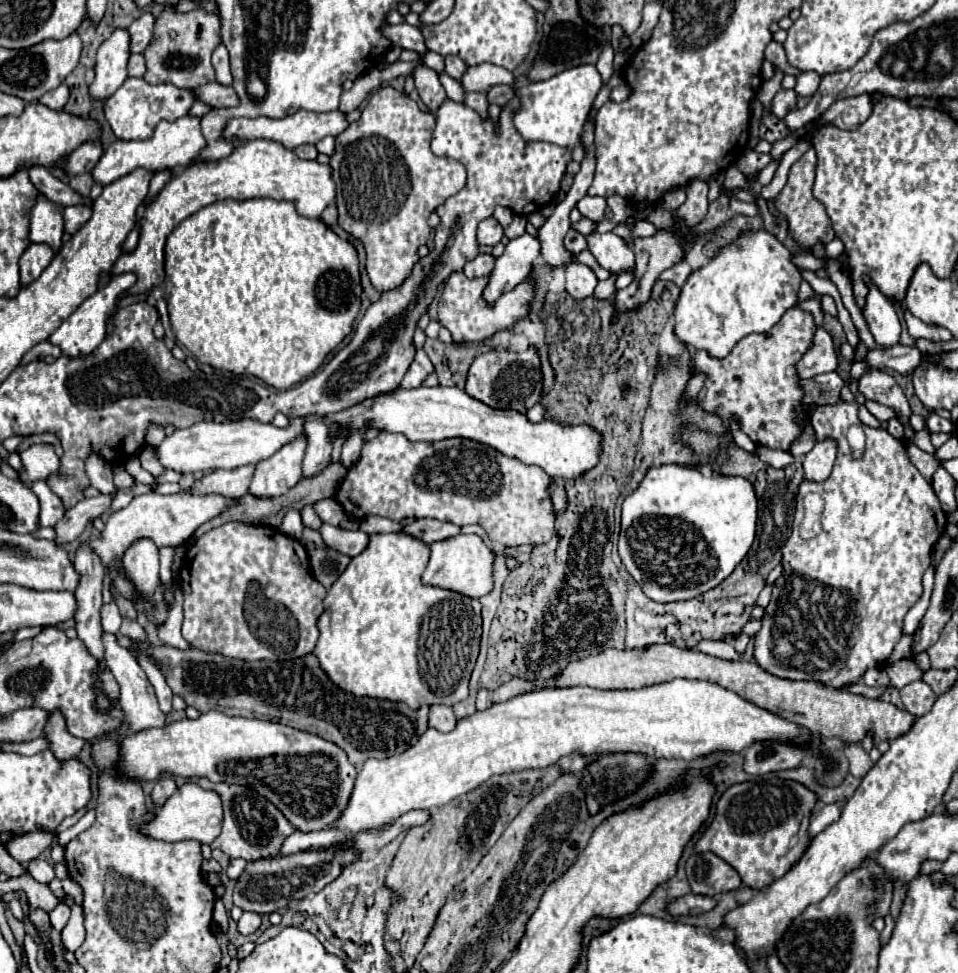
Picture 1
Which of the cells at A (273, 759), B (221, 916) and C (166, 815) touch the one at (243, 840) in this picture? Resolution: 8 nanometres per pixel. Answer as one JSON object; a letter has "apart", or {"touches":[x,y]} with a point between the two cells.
{"A":{"touches":[253,791]},"B":"apart","C":{"touches":[221,803]}}

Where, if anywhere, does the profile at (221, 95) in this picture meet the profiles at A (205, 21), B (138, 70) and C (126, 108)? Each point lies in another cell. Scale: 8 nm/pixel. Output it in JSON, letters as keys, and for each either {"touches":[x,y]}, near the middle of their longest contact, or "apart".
{"A":{"touches":[202,85]},"B":"apart","C":{"touches":[192,95]}}

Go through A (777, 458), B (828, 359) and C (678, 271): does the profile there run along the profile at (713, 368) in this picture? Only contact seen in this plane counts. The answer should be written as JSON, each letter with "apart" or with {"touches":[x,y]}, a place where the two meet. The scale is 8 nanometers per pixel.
{"A":{"touches":[771,447]},"B":{"touches":[803,355]},"C":"apart"}

